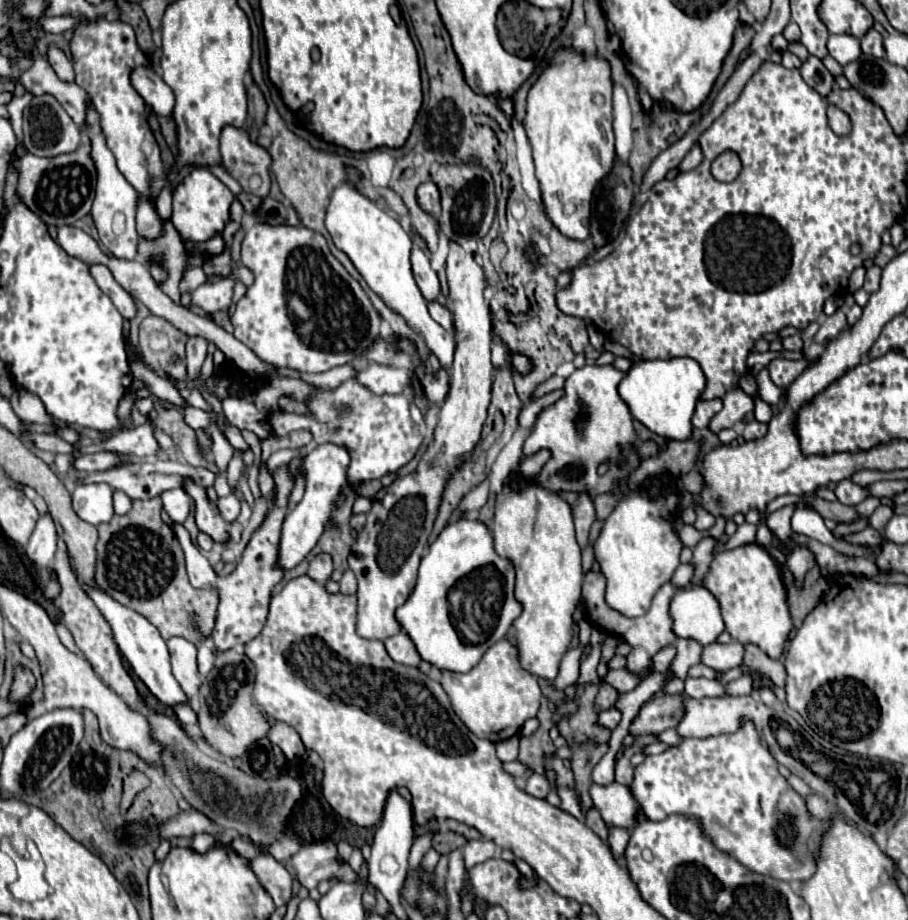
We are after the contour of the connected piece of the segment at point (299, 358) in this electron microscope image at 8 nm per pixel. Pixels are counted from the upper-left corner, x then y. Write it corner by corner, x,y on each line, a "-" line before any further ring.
255,224
251,230
247,230
241,242
241,262
255,274
255,282
235,306
231,318
235,328
233,336
249,346
259,358
263,358
263,362
317,374
349,364
379,340
381,320
377,310
359,282
353,280
341,262
329,252
327,240
319,232
303,226
291,228

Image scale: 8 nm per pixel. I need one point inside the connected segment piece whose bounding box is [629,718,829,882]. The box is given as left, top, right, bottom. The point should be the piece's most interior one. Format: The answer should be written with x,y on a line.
730,782

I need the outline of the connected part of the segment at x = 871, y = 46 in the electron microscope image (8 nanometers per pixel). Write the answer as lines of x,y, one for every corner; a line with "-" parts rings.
871,28
859,42
861,42
861,50
863,50
863,54
867,54
867,56
875,56
875,58
885,58
883,38
881,38
881,34
879,34
875,28

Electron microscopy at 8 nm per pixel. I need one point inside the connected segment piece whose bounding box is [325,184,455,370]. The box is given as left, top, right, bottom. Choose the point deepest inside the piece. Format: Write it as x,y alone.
379,248

